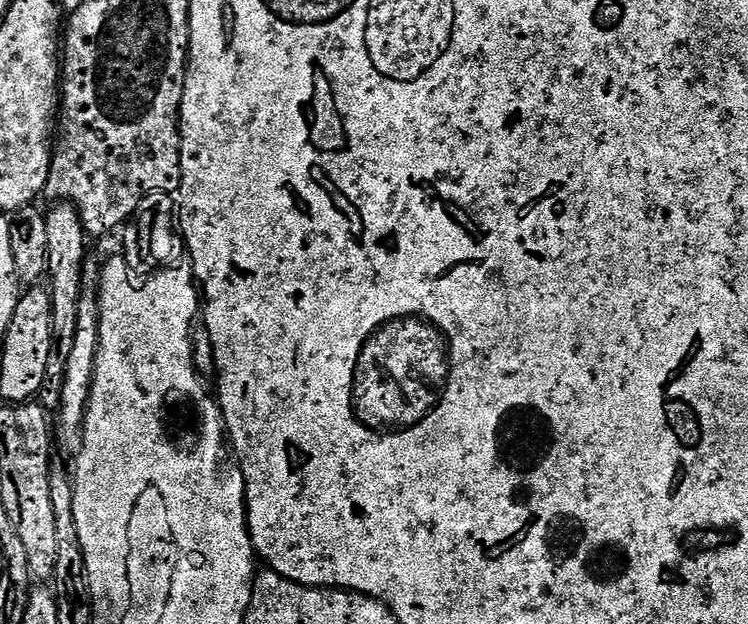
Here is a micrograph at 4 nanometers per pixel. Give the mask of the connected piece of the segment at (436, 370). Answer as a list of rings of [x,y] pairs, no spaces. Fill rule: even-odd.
[[[396,312],[396,316],[380,320],[356,348],[356,360],[352,360],[352,408],[376,434],[376,440],[408,436],[444,408],[448,388],[452,388],[452,372],[456,372],[456,356],[452,356],[448,328],[440,320],[432,320],[428,312]]]

